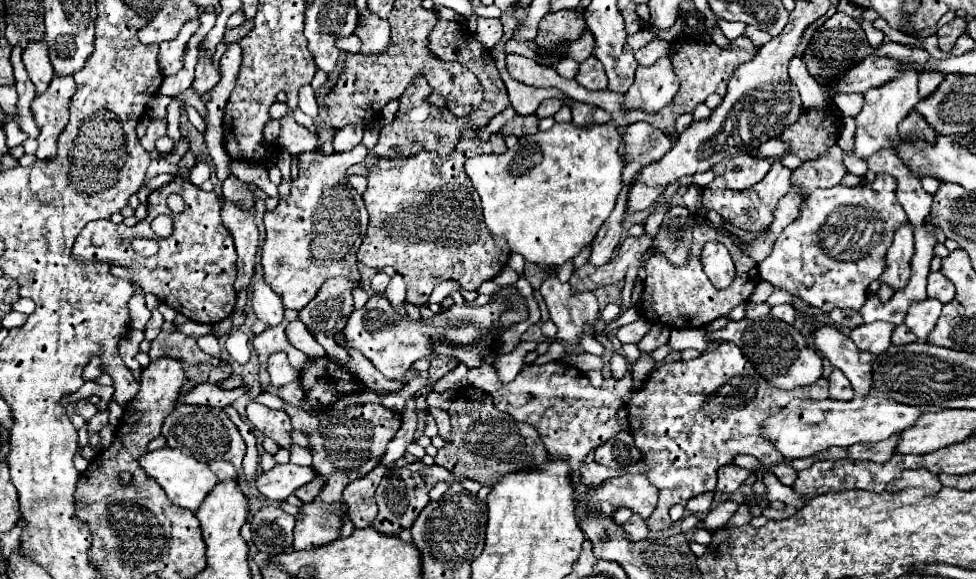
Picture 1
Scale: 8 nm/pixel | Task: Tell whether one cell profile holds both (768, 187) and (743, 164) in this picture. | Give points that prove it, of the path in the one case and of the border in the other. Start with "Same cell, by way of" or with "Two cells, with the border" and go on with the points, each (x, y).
Two cells, with the border (723, 177), (730, 189), (748, 189), (748, 187), (753, 187), (764, 179), (771, 169), (771, 164)

